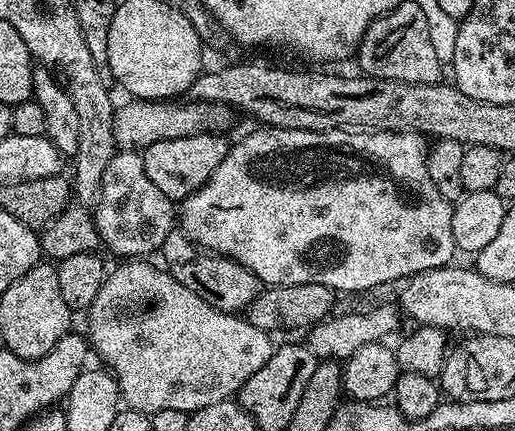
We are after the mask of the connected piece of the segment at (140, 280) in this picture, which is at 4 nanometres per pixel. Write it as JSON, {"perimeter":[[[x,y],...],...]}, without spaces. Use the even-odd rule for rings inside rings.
{"perimeter":[[[128,259],[116,270],[109,272],[105,276],[102,287],[98,291],[98,295],[94,299],[94,303],[86,310],[88,317],[88,329],[86,328],[86,336],[90,342],[90,349],[93,354],[96,353],[101,357],[103,364],[107,366],[113,377],[115,377],[123,404],[129,409],[137,409],[140,413],[149,415],[158,411],[182,411],[186,414],[193,414],[197,409],[202,407],[210,407],[210,403],[218,403],[235,398],[240,392],[242,383],[246,383],[246,379],[250,379],[250,375],[254,375],[254,371],[258,371],[258,367],[262,367],[262,363],[266,363],[266,359],[270,359],[274,348],[273,338],[265,329],[254,327],[243,316],[234,313],[223,313],[214,307],[210,307],[210,303],[206,303],[206,299],[194,295],[194,291],[190,291],[190,287],[182,287],[182,283],[178,283],[178,279],[174,279],[168,273],[168,270],[159,264],[151,265],[148,259]]]}

